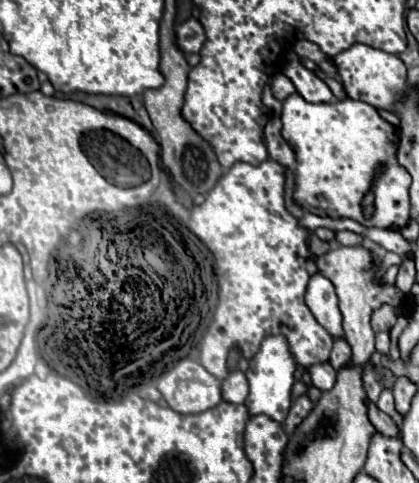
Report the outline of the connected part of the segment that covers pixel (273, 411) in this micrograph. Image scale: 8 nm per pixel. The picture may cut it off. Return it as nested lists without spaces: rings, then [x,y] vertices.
[[[266,336],[260,344],[260,350],[250,358],[250,366],[246,370],[246,378],[250,384],[250,394],[246,400],[246,408],[250,416],[256,414],[266,414],[278,424],[284,422],[290,406],[292,406],[292,386],[296,382],[296,370],[298,362],[294,360],[294,354],[290,352],[290,344],[286,336]]]

